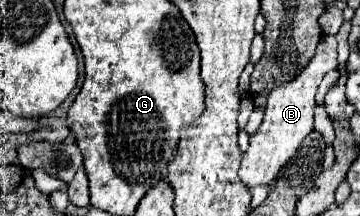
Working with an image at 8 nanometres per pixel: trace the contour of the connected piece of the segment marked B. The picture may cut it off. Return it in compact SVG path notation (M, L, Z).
M323 35L317 45L317 53L311 63L287 85L275 87L269 95L265 107L265 119L257 133L249 139L249 149L243 153L239 179L241 183L251 189L257 185L271 185L281 171L281 167L297 153L297 147L313 129L313 109L315 109L315 93L321 79L337 69L337 41L333 35Z

